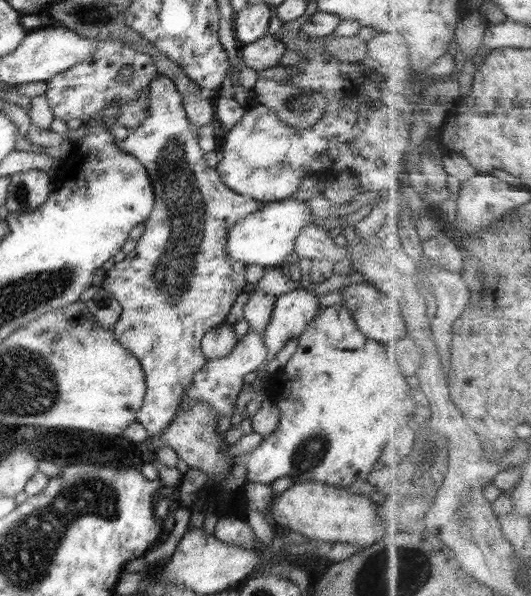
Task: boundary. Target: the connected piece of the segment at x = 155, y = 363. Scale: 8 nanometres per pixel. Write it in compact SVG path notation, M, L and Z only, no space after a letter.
M159 74L149 88L148 117L138 129L130 131L123 143L118 143L122 151L135 157L149 173L153 189L154 204L152 214L145 220L145 229L137 240L137 256L124 259L106 272L100 287L109 291L121 304L122 312L113 331L128 352L141 362L144 371L146 393L137 412L137 422L147 430L148 437L159 437L169 423L178 415L181 396L189 388L197 370L207 362L201 349L205 332L226 323L227 314L235 300L244 292L247 280L243 263L227 258L225 242L231 227L246 215L261 211L267 203L238 195L226 187L215 168L207 166L205 153L199 146L199 135L188 119L183 96L175 82L165 74Z

